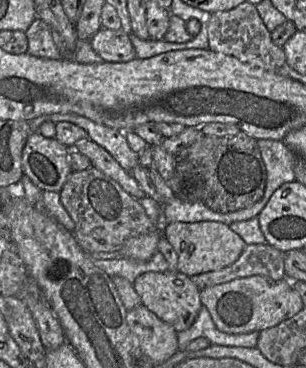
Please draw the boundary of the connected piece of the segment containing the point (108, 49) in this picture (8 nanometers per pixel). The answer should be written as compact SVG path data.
M102 28L89 41L92 49L105 62L128 62L137 58L130 34L121 28L119 30Z

